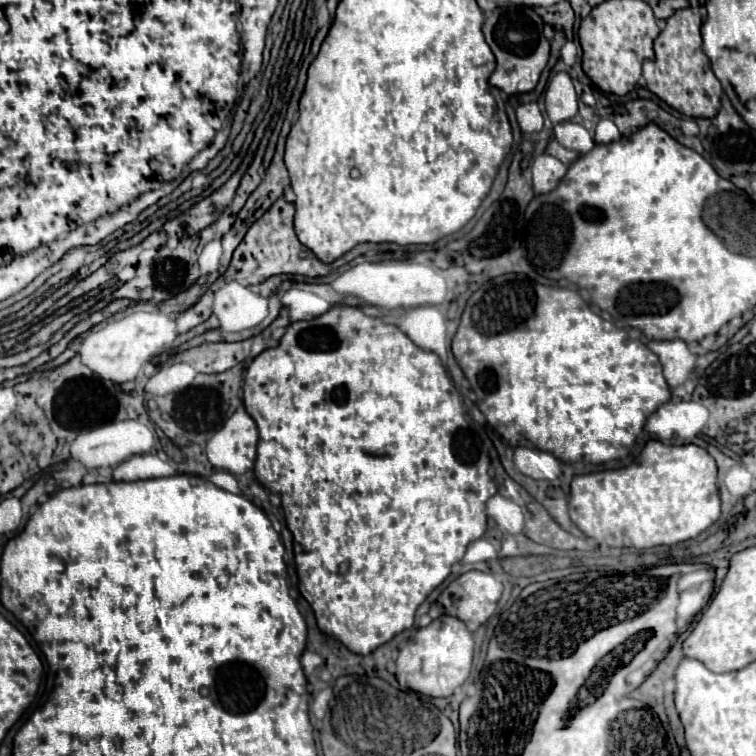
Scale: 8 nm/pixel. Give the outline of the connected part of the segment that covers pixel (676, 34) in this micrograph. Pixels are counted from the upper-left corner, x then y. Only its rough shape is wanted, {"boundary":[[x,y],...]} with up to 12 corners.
{"boundary":[[699,7],[676,10],[642,66],[646,88],[690,118],[718,114]]}

